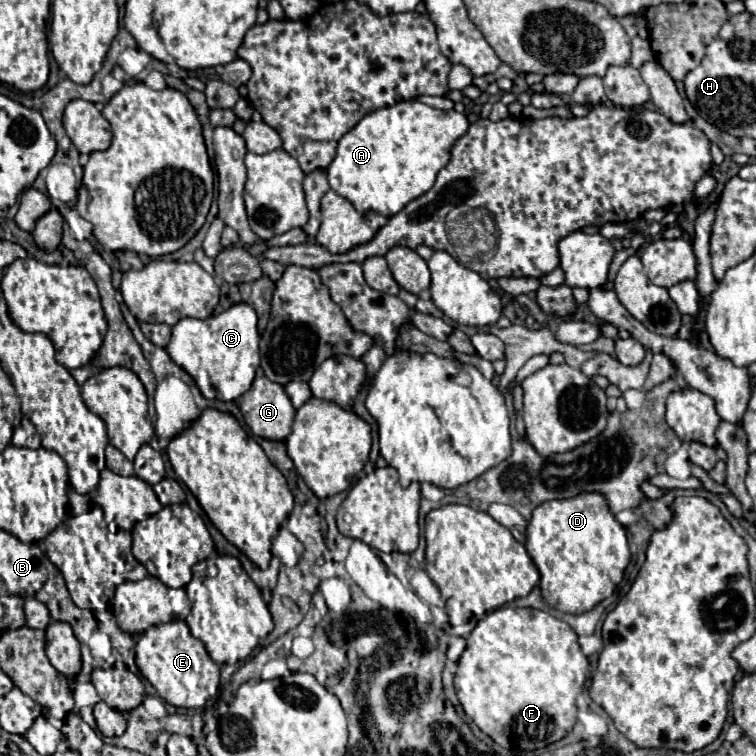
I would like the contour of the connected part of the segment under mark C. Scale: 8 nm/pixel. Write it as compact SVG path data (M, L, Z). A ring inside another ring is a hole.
M242 302L206 320L182 318L172 326L172 338L166 346L166 352L168 356L172 356L172 362L176 362L194 378L204 398L216 398L224 402L236 400L252 386L256 368L260 366L260 336L256 330L256 322L258 318L254 308Z

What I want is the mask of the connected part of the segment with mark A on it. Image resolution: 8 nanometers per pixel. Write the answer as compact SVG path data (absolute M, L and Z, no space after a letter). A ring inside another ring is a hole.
M402 100L394 106L366 114L350 132L346 132L336 148L334 160L326 168L330 188L352 202L356 210L374 210L382 216L394 216L410 200L428 192L440 168L450 160L454 142L468 130L468 118L456 110L436 110L418 100Z

